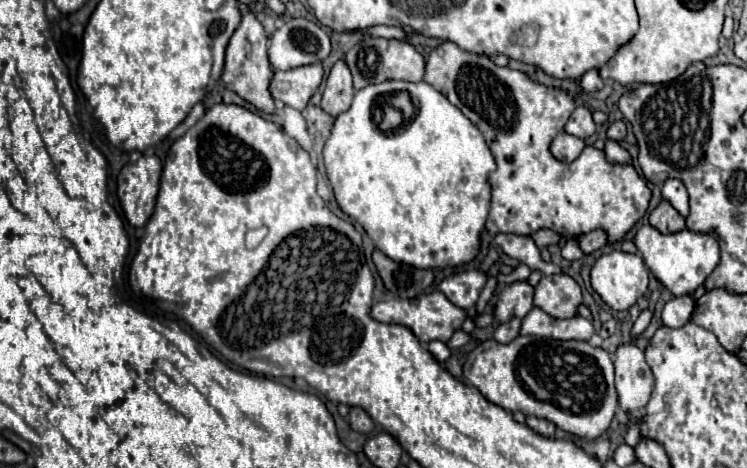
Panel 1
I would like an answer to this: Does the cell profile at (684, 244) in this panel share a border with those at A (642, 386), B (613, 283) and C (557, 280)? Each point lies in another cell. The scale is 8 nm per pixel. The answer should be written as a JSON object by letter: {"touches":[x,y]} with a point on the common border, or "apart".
{"A":"apart","B":{"touches":[644,261]},"C":"apart"}

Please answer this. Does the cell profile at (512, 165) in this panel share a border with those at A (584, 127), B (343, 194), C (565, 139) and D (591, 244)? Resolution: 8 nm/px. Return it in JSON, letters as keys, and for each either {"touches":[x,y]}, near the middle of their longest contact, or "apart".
{"A":{"touches":[569,117]},"B":{"touches":[481,135]},"C":{"touches":[560,159]},"D":{"touches":[586,233]}}

